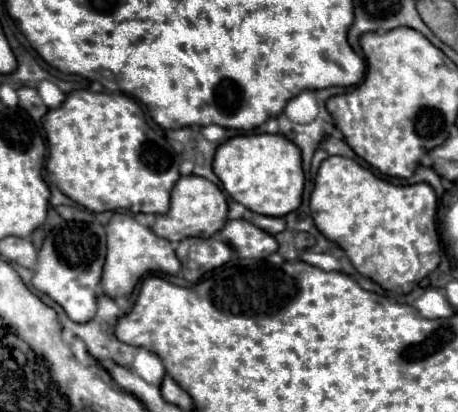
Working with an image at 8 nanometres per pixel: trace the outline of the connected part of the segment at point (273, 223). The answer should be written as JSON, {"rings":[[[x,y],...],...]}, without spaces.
{"rings":[[[247,210],[247,216],[245,216],[251,224],[255,224],[257,228],[263,228],[265,232],[271,232],[273,236],[283,232],[285,228],[285,220],[283,218],[275,218],[275,216],[261,216],[261,214],[255,214],[251,210]]]}

